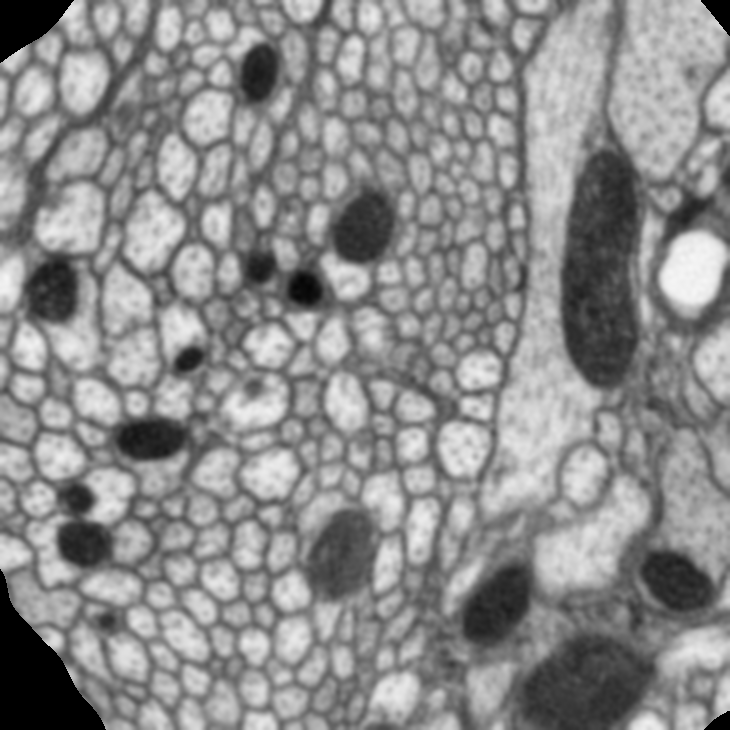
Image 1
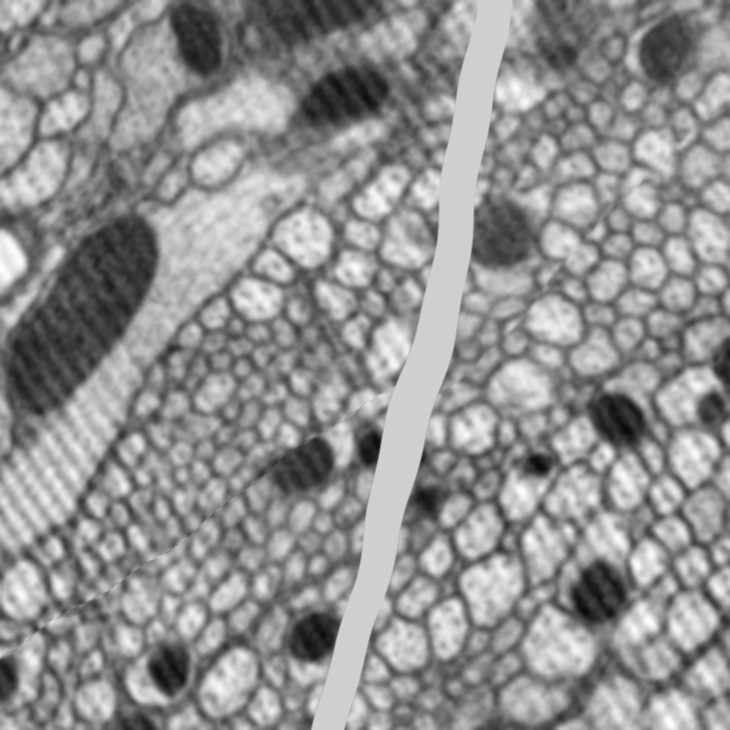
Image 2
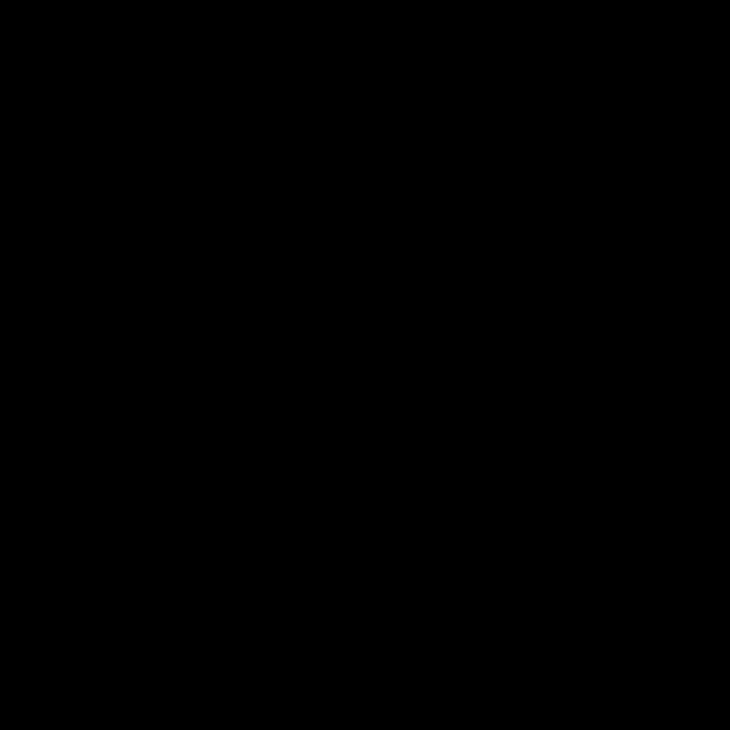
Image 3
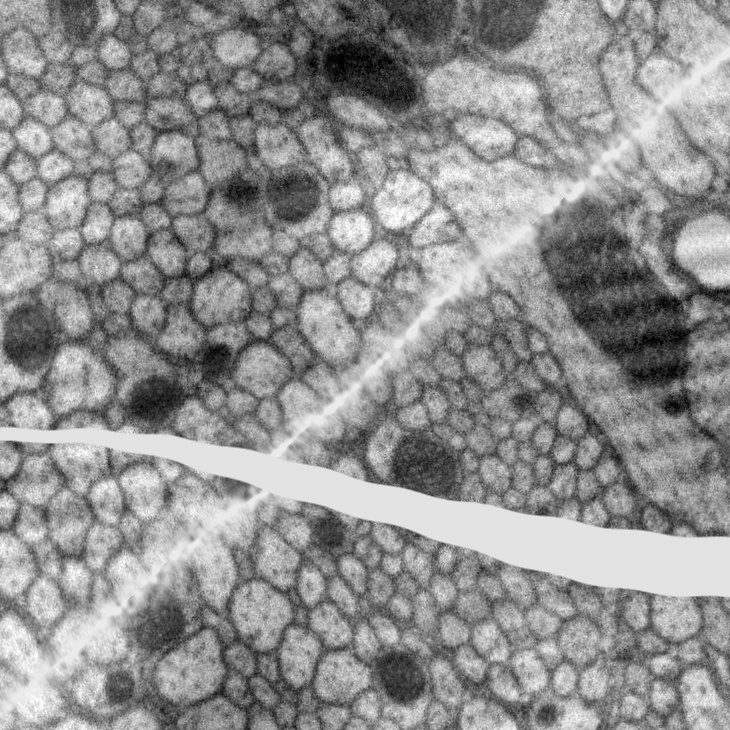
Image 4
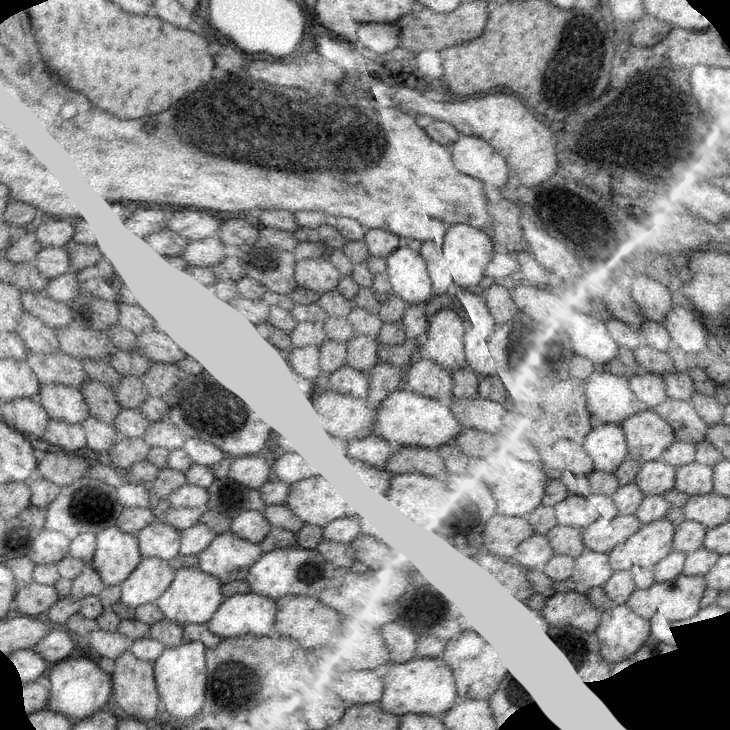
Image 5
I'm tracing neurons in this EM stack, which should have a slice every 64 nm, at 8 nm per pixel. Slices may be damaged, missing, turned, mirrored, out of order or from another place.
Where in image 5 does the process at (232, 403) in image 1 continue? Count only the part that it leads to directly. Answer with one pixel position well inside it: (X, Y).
(416, 497)

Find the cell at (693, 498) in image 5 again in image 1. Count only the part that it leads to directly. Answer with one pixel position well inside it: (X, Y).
(222, 708)

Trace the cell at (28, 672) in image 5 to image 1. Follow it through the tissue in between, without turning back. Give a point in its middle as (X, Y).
(107, 17)

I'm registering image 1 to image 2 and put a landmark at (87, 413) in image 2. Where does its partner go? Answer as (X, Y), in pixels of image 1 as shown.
(555, 181)

